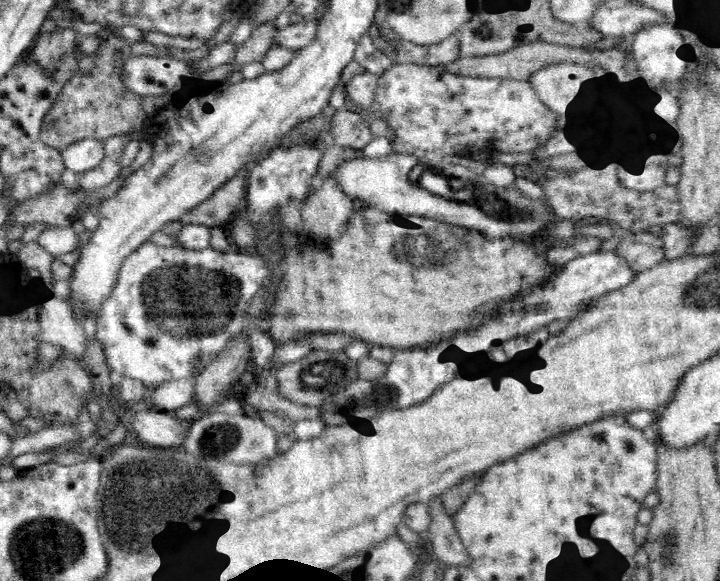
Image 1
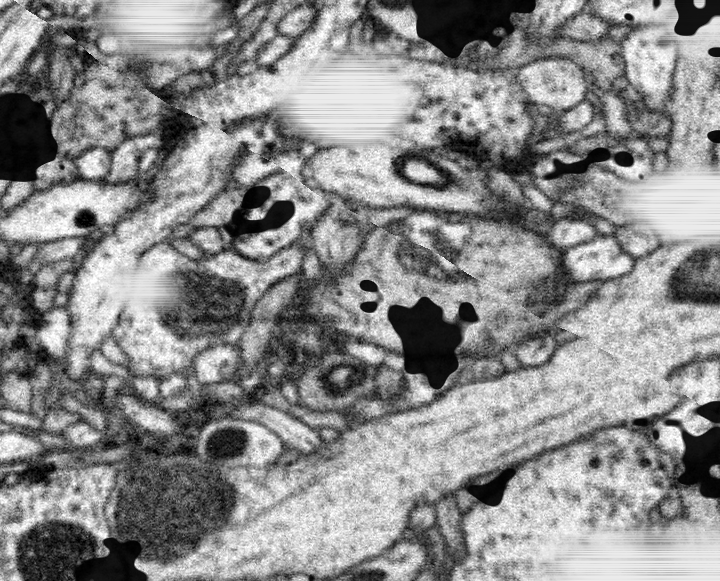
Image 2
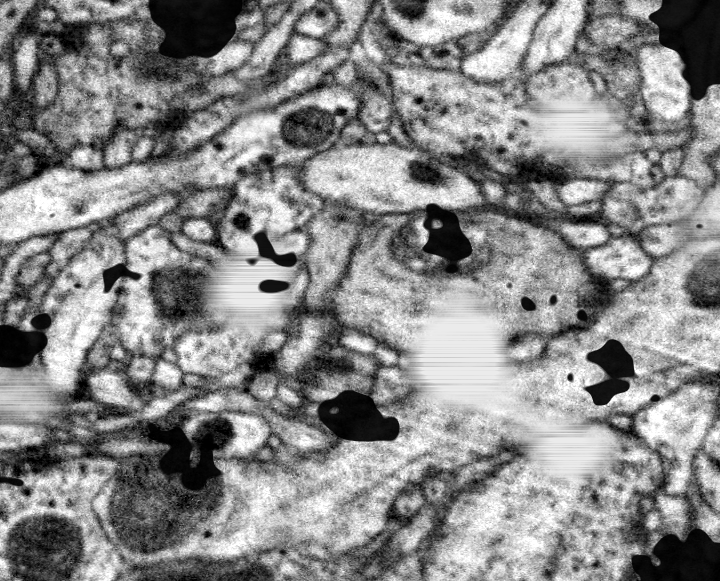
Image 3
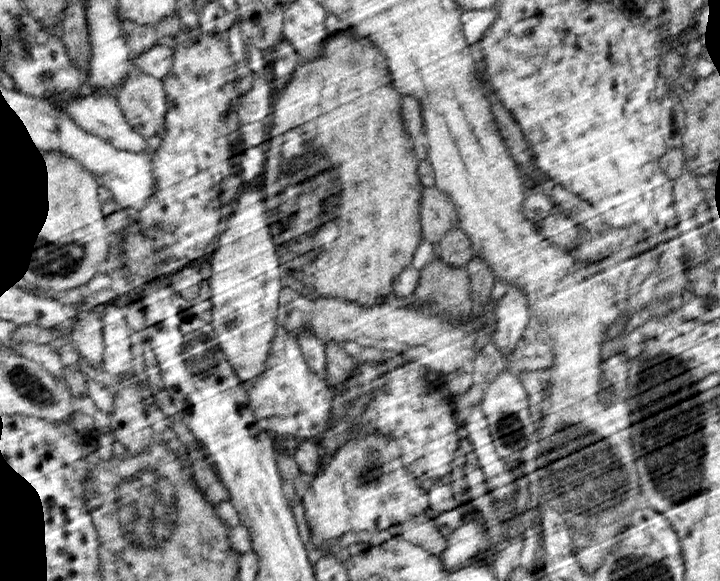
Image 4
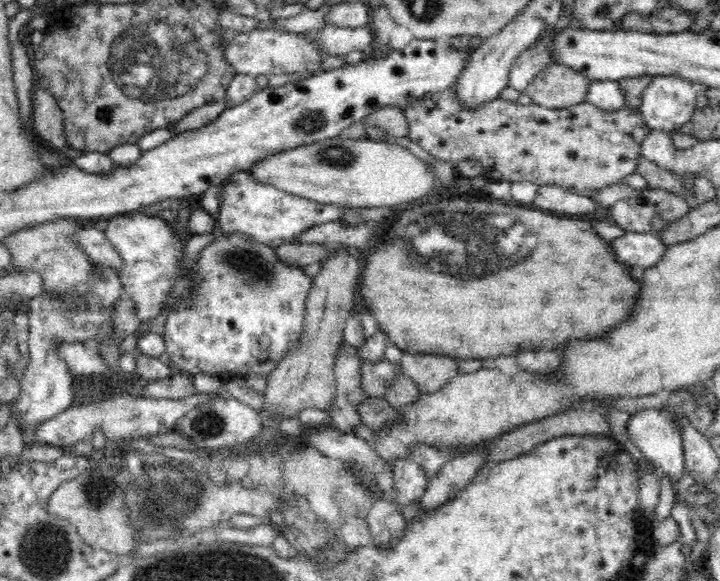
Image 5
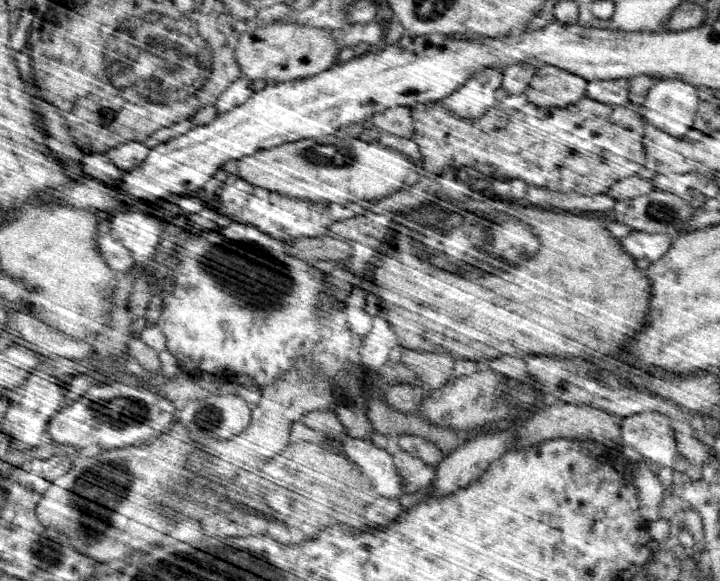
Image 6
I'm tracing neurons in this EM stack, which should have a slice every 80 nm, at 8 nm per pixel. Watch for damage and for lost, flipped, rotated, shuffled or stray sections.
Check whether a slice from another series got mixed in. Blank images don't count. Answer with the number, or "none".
none

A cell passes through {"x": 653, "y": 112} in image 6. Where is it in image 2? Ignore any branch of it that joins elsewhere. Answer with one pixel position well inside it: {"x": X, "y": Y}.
{"x": 650, "y": 56}

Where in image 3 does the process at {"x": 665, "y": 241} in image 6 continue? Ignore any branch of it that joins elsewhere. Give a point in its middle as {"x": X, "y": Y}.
{"x": 624, "y": 257}

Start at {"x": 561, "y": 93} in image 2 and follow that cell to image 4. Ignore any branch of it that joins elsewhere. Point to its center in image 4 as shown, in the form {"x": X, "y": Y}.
{"x": 143, "y": 99}

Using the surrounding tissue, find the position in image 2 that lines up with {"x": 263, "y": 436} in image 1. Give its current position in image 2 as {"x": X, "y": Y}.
{"x": 274, "y": 443}

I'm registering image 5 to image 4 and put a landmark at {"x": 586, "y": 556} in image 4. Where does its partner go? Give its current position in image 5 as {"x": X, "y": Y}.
{"x": 79, "y": 498}

